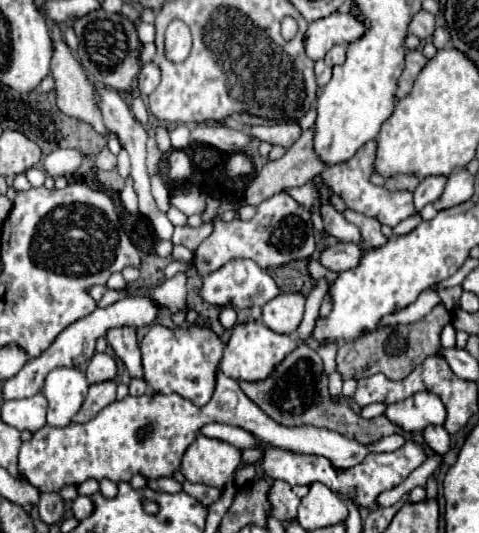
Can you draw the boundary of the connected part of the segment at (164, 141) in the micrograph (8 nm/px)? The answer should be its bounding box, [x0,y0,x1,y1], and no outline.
[155,126,171,152]

